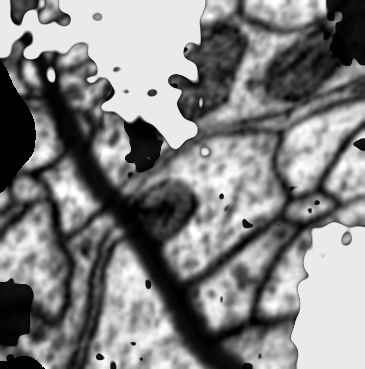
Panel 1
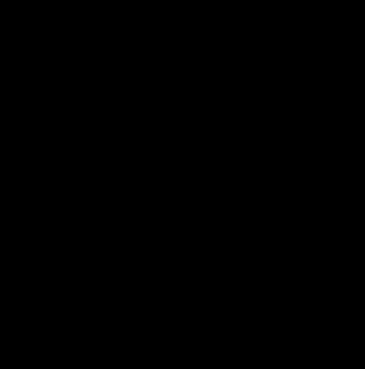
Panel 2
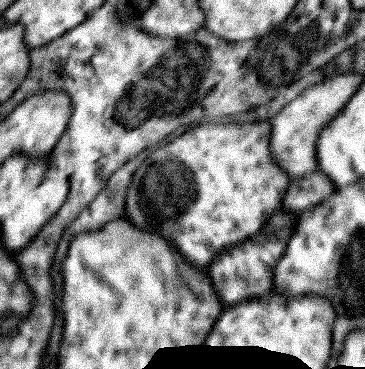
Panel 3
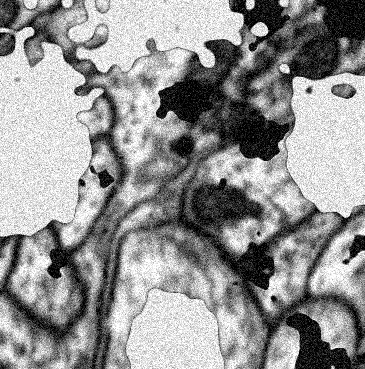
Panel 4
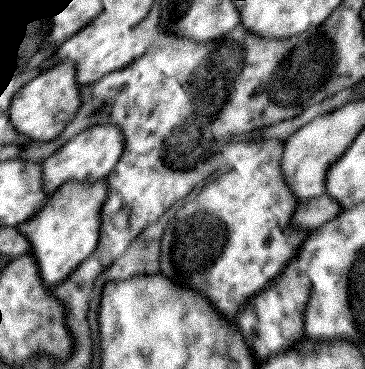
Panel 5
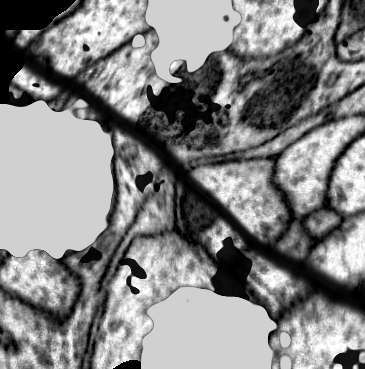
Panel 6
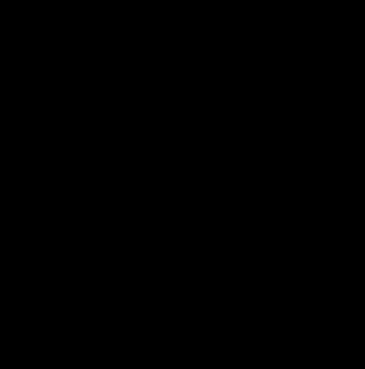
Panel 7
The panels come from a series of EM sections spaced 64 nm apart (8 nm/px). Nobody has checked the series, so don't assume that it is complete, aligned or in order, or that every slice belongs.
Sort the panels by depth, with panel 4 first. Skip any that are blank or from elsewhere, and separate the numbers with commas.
4, 6, 1, 5, 3

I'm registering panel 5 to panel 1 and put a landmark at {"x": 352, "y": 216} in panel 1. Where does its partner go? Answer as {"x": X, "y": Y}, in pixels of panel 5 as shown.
{"x": 363, "y": 217}

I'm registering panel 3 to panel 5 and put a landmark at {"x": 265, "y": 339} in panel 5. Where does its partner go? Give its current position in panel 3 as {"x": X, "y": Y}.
{"x": 240, "y": 286}

